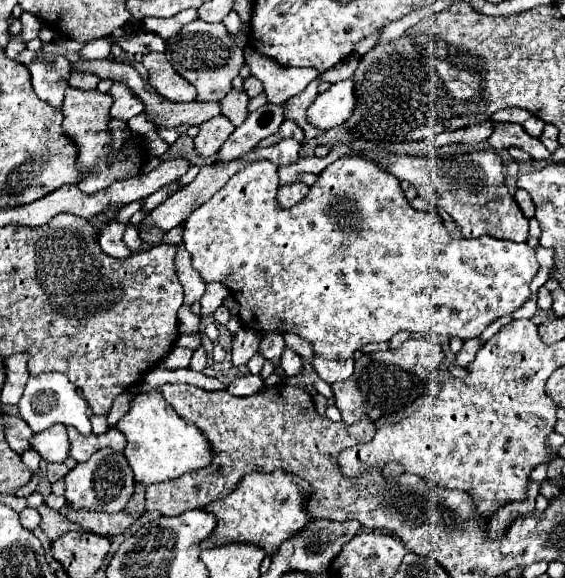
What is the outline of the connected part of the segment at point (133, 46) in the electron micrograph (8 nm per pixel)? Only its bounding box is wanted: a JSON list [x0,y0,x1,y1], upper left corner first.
[112,28,166,54]

